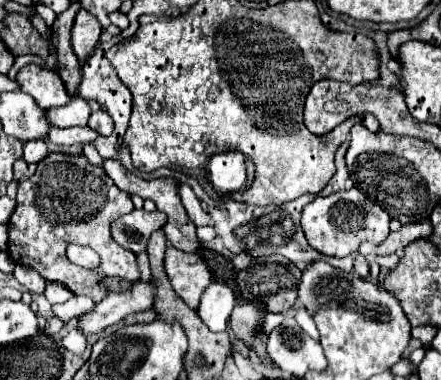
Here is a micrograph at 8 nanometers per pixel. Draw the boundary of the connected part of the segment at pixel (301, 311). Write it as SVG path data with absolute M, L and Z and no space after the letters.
M298 307L296 309L296 321L298 321L298 325L302 327L302 329L306 329L306 333L310 335L310 337L314 337L314 339L318 339L318 331L316 331L316 325L314 325L314 321L312 321L312 317L310 317L310 313L306 311L306 307Z

